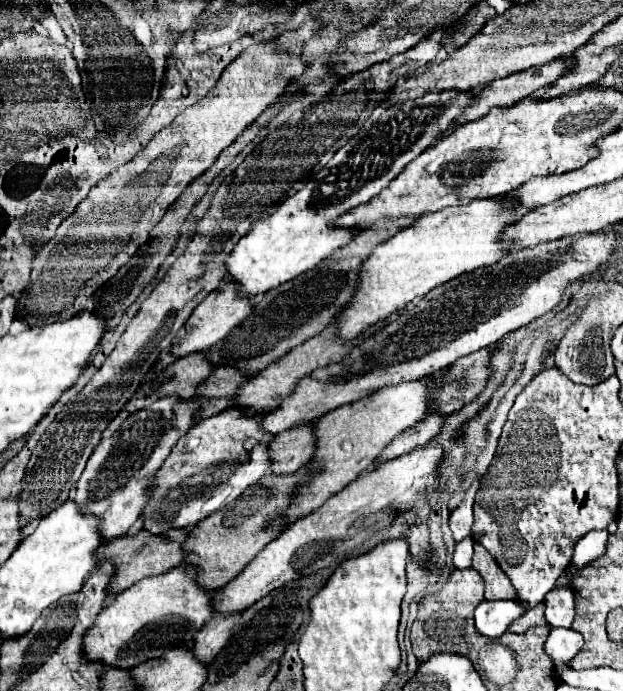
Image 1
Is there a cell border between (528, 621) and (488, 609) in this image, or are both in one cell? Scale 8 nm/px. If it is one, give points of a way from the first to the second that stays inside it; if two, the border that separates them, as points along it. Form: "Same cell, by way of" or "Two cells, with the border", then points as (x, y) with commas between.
Two cells, with the border (508, 631), (508, 627), (515, 620), (517, 620), (517, 618), (520, 618), (522, 615), (525, 615), (530, 609)

